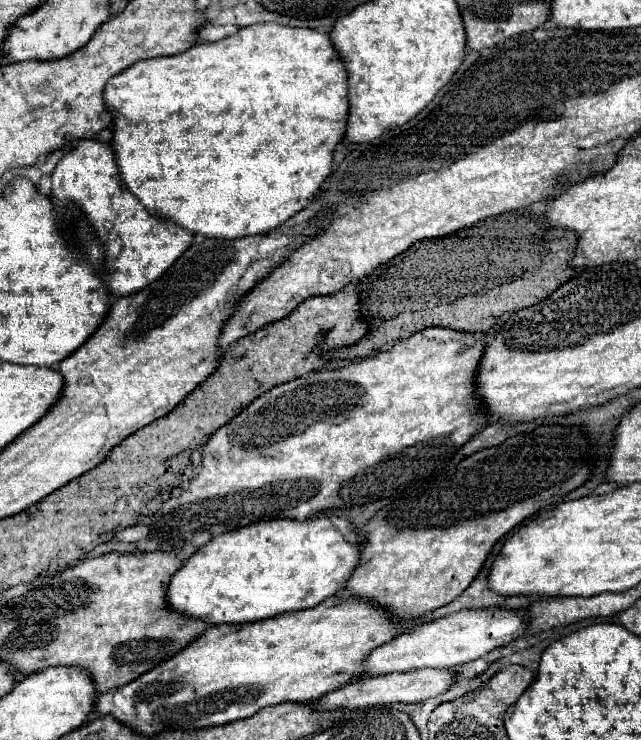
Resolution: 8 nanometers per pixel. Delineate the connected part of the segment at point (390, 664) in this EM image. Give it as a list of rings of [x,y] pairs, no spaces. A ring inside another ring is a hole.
[[[487,608],[487,610],[463,610],[433,622],[425,622],[421,626],[415,626],[413,632],[403,632],[399,636],[395,636],[393,640],[389,640],[387,644],[381,644],[377,648],[373,648],[365,662],[363,662],[363,678],[371,678],[371,676],[383,676],[383,674],[391,674],[391,672],[409,672],[409,670],[417,670],[417,668],[455,668],[459,664],[477,660],[481,656],[485,656],[487,652],[491,652],[493,648],[505,646],[509,642],[513,642],[515,638],[523,636],[525,632],[525,618],[521,612],[513,612],[513,610],[501,610],[501,608]]]

